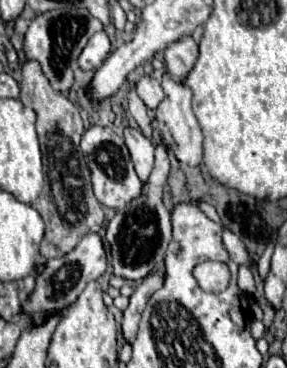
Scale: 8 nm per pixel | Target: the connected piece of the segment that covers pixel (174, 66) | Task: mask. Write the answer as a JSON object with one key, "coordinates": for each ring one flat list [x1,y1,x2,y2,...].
{"coordinates":[[183,36,165,48,165,68,175,80,183,80,183,76,187,76,187,72,195,66,197,56,199,50,195,40,191,36]]}

